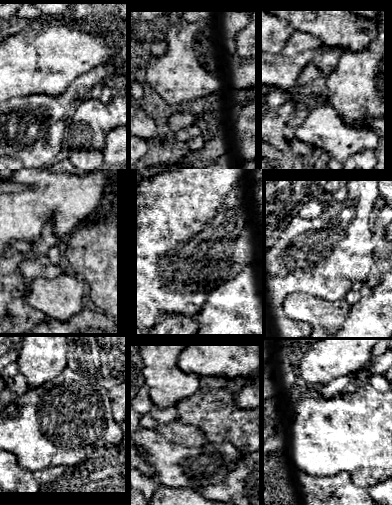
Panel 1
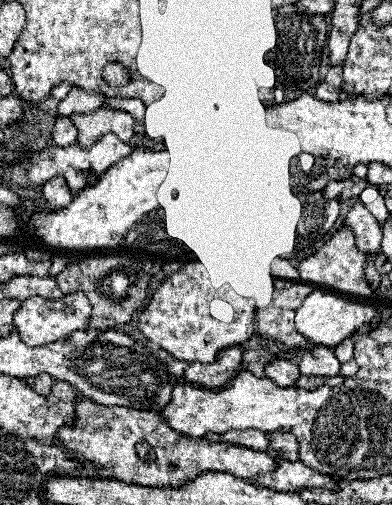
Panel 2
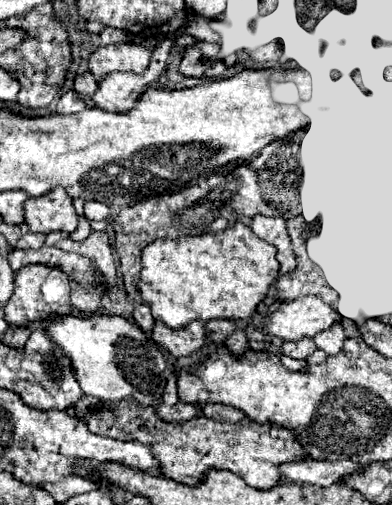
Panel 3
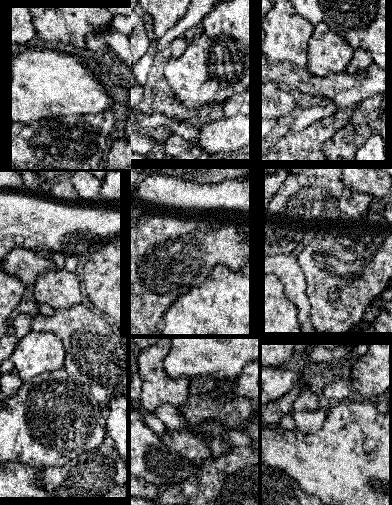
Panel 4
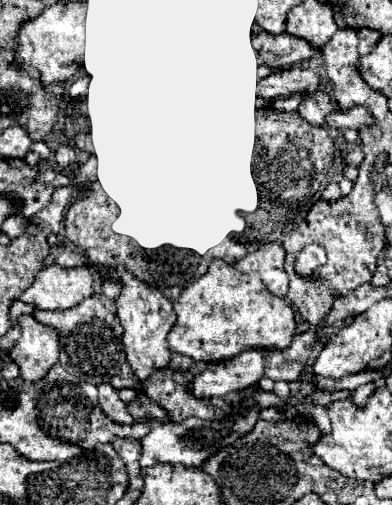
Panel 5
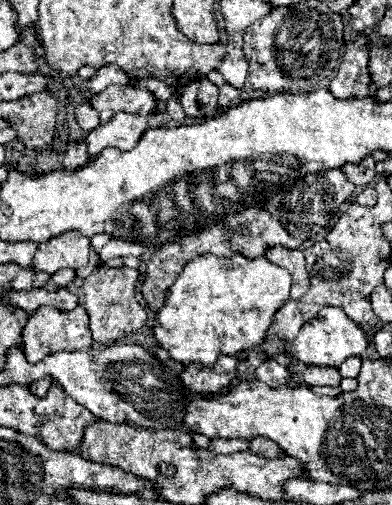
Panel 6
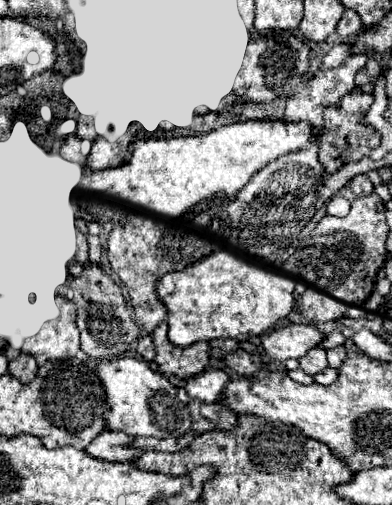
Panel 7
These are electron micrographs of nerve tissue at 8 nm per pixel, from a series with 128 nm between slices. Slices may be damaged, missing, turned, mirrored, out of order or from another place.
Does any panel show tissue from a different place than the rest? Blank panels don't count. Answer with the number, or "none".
none

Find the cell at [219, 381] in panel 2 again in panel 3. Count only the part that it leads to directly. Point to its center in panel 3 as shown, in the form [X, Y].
[180, 343]

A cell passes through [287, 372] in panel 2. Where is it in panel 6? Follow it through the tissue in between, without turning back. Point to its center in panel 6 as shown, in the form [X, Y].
[272, 373]

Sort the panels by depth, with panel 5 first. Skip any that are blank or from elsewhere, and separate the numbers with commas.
5, 1, 4, 7, 3, 6, 2

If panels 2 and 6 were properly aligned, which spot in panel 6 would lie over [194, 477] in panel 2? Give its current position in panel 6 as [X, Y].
[195, 483]

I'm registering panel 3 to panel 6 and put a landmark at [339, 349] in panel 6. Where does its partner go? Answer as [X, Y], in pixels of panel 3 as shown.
[318, 321]

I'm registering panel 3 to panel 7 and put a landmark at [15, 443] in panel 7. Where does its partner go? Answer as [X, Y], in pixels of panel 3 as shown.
[0, 403]

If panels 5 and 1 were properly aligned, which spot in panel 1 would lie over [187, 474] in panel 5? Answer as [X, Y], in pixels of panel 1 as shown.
[214, 494]

